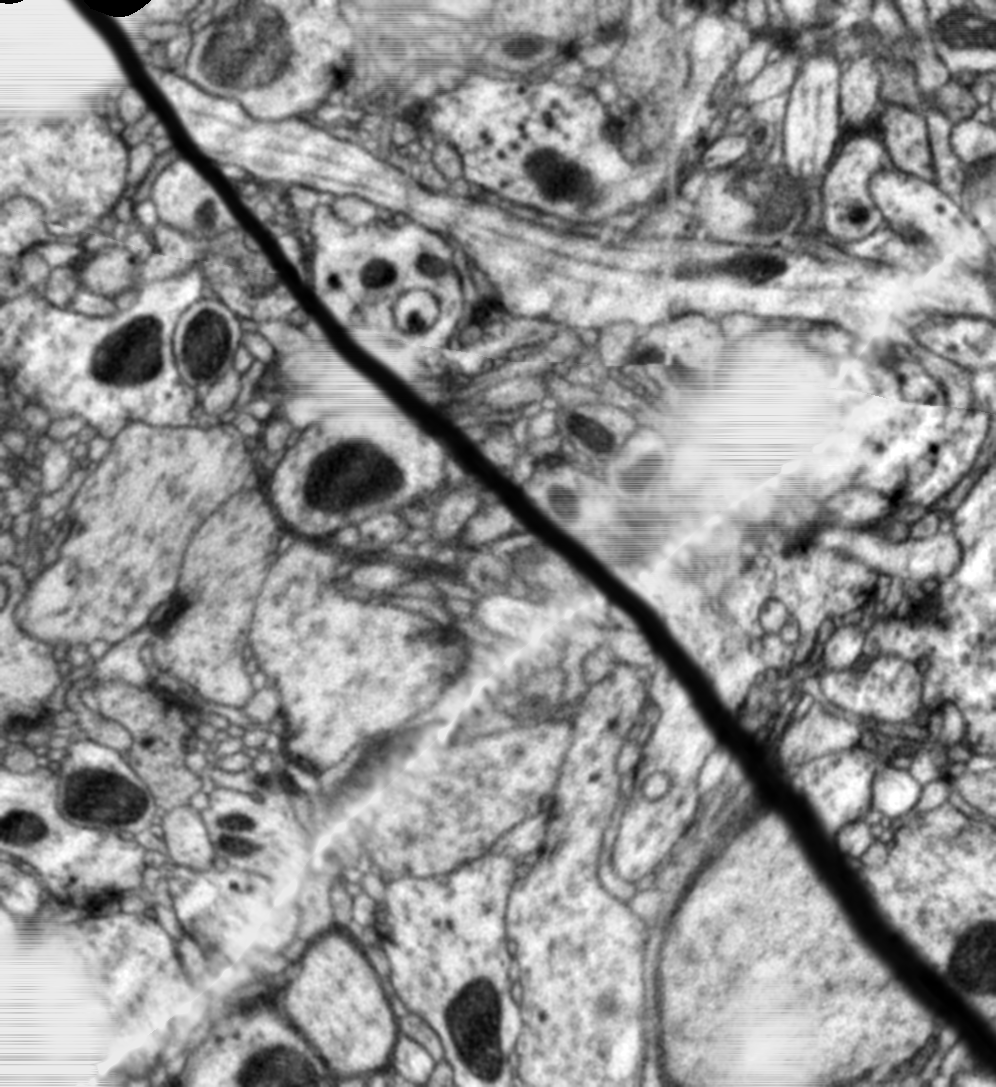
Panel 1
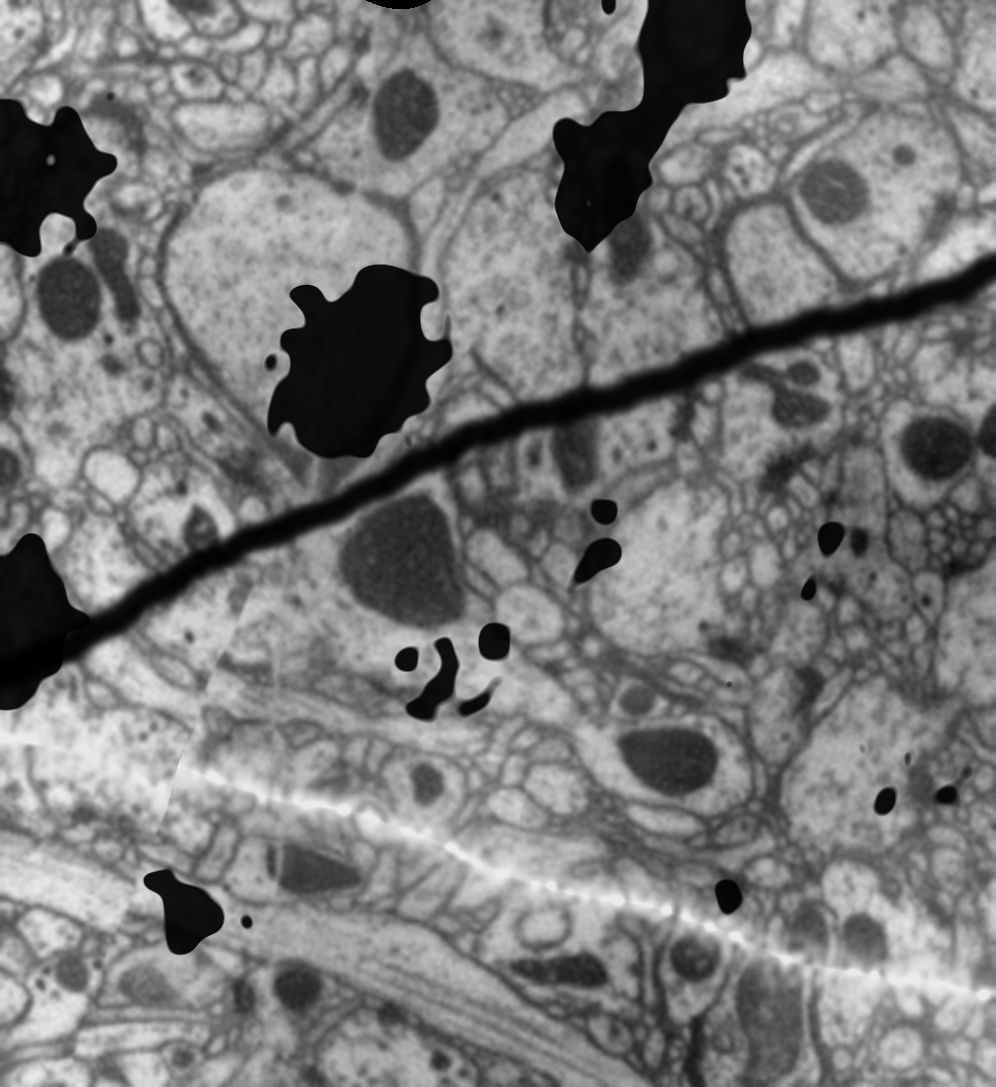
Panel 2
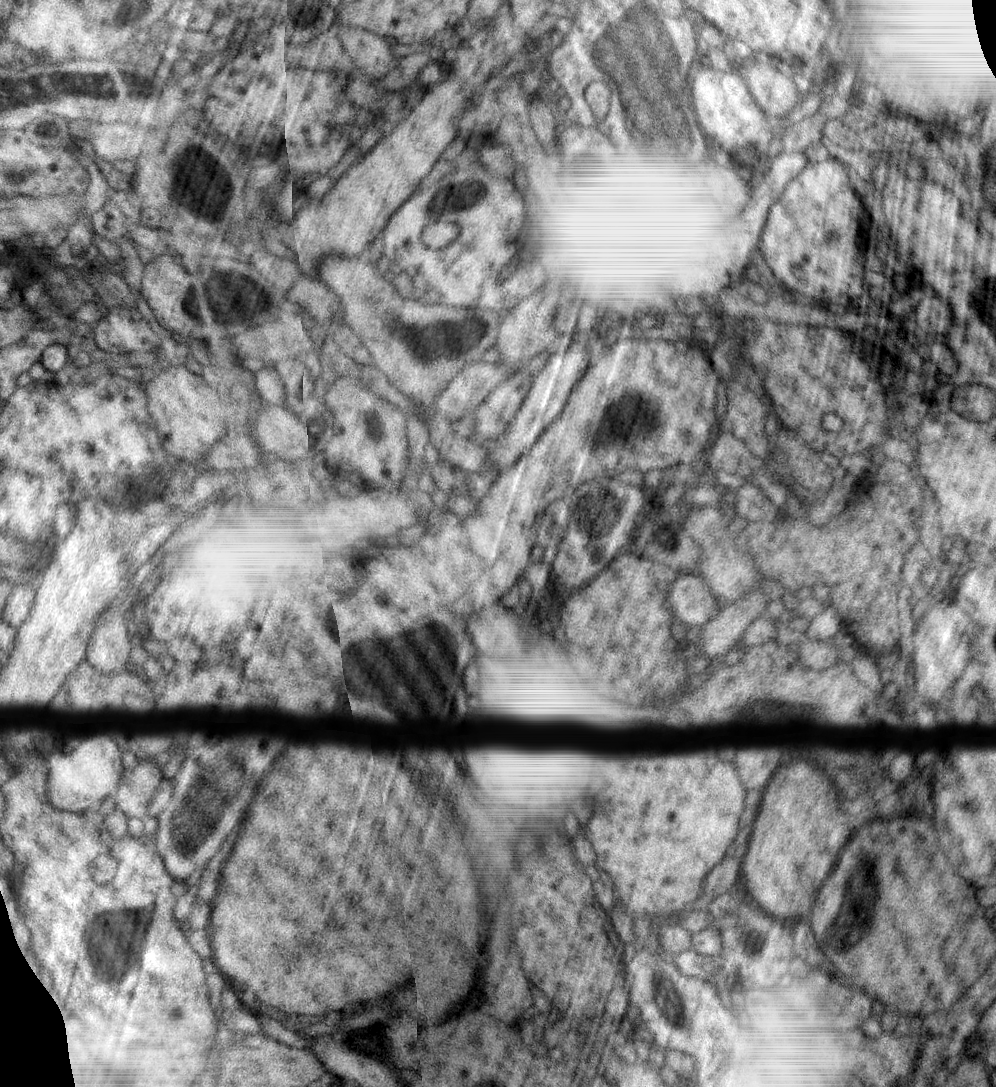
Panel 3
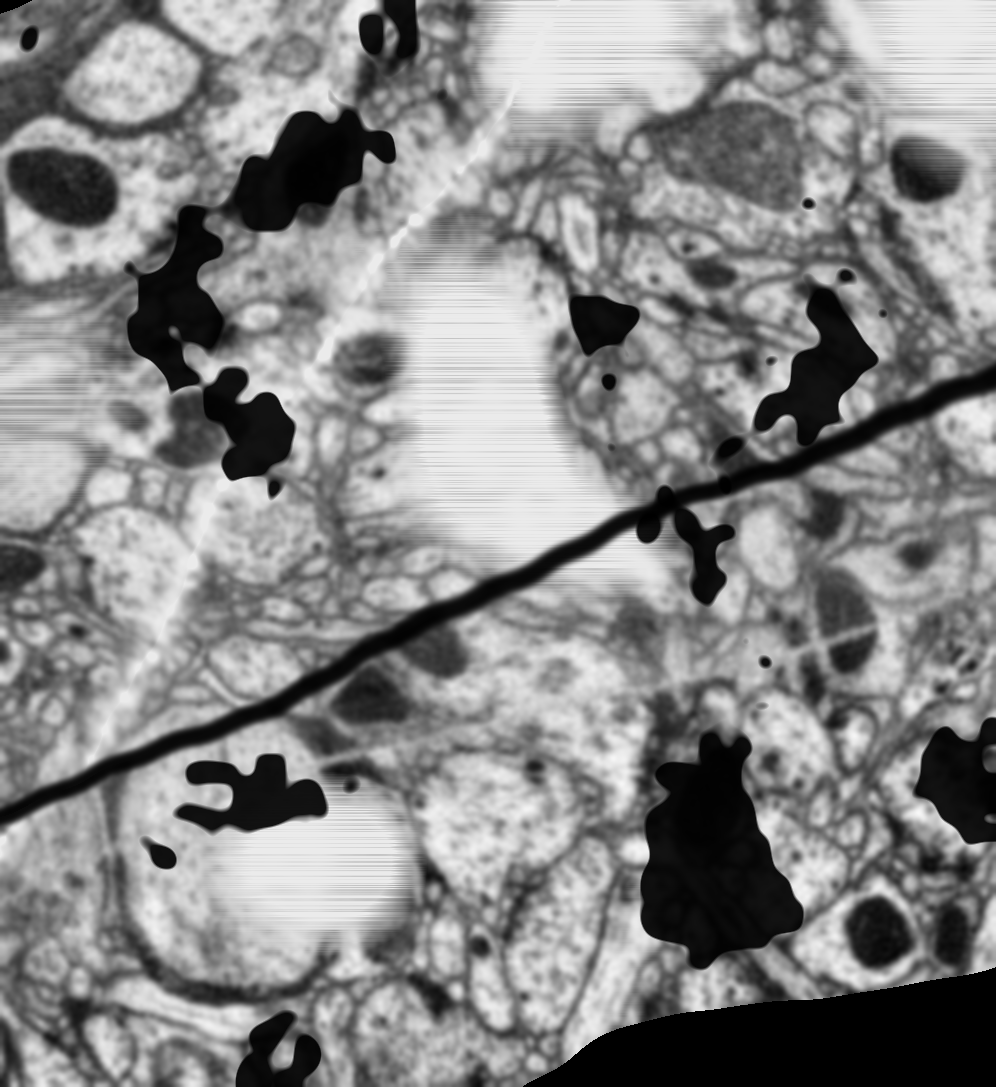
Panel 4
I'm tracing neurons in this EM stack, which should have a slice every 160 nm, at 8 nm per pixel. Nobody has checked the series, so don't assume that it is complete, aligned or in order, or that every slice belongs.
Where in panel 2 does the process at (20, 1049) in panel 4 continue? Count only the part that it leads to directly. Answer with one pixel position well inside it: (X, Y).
(164, 22)

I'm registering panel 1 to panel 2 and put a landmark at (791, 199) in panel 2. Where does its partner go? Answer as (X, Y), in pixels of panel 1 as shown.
(326, 1065)

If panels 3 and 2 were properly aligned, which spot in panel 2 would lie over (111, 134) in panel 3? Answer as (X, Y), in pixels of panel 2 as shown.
(241, 1054)

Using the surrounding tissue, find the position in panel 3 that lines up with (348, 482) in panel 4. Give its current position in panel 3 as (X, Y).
(621, 675)

